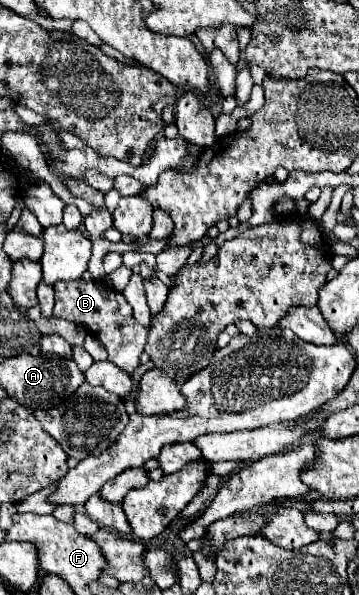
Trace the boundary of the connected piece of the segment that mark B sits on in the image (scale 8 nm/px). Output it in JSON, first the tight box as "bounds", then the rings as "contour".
{"bounds":[52,280,150,374],"contour":[[[94,280],[56,282],[54,290],[56,290],[56,304],[54,304],[52,314],[58,318],[66,318],[74,324],[86,326],[86,330],[94,334],[106,346],[108,360],[114,362],[124,372],[132,374],[140,364],[140,354],[144,352],[150,328],[136,322],[136,318],[132,316],[130,304],[122,296],[122,292],[116,292],[106,282],[94,282]]]}

